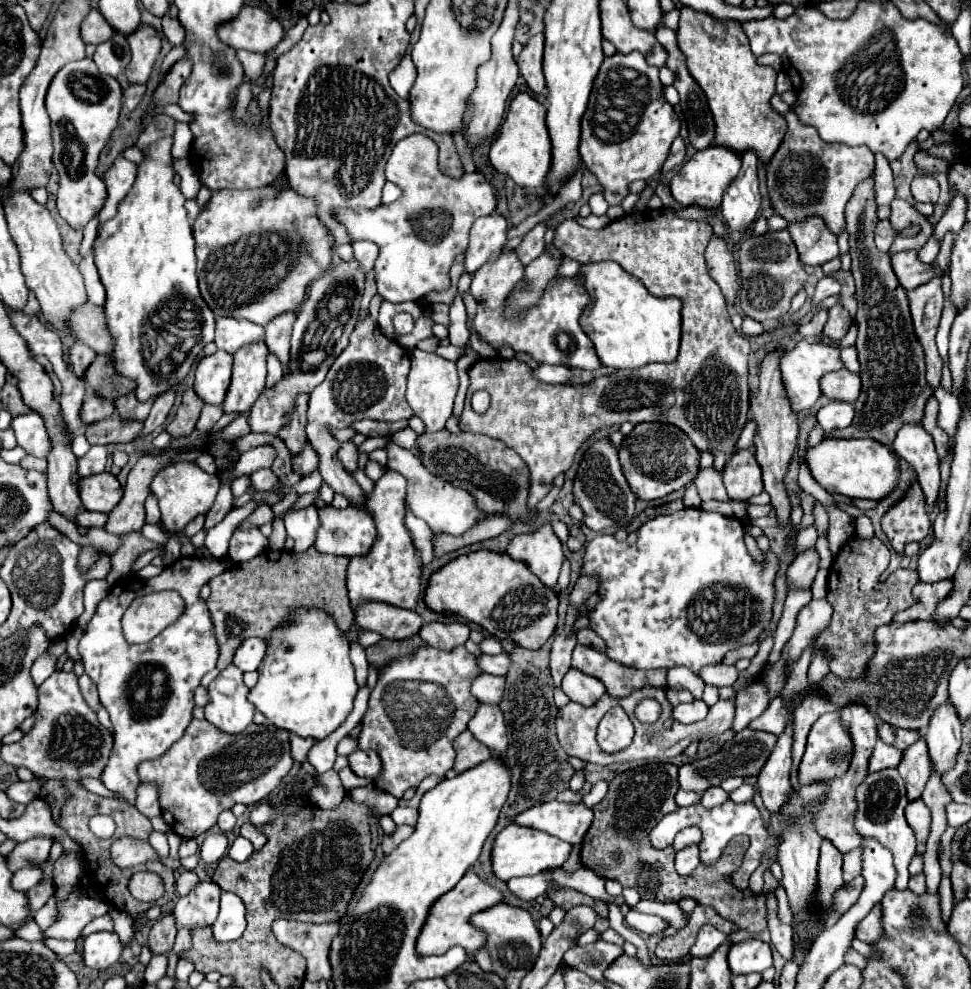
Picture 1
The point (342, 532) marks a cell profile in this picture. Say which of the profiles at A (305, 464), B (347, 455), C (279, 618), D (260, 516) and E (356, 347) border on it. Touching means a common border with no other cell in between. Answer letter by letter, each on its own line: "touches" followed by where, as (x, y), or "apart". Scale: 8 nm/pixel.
A: apart
B: apart
C: touches (328, 553)
D: apart
E: touches (358, 507)

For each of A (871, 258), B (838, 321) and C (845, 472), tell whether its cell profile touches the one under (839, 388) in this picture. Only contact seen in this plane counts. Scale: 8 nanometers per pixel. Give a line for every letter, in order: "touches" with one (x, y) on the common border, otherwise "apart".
A: touches (860, 389)
B: apart
C: apart

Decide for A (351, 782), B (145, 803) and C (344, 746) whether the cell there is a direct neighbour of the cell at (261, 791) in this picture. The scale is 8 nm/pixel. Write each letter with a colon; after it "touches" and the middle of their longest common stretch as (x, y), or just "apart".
A: apart
B: touches (158, 793)
C: apart

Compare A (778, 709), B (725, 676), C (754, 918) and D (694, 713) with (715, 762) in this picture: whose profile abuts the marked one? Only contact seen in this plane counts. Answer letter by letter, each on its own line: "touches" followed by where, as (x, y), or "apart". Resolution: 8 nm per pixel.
A: touches (762, 730)
B: apart
C: touches (677, 779)
D: apart

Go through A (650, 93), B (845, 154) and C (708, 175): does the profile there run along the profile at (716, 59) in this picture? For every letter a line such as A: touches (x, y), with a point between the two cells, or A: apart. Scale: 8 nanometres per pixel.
A: apart
B: touches (781, 140)
C: touches (728, 148)

